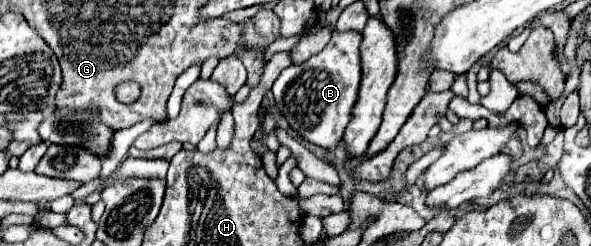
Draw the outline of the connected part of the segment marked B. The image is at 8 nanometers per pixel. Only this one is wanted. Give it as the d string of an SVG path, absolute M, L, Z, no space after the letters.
M332 31L330 43L320 53L302 65L290 65L284 69L272 87L276 107L288 119L290 127L306 141L324 149L334 149L342 141L344 129L352 117L352 107L356 103L362 77L358 51L360 41L360 33Z

